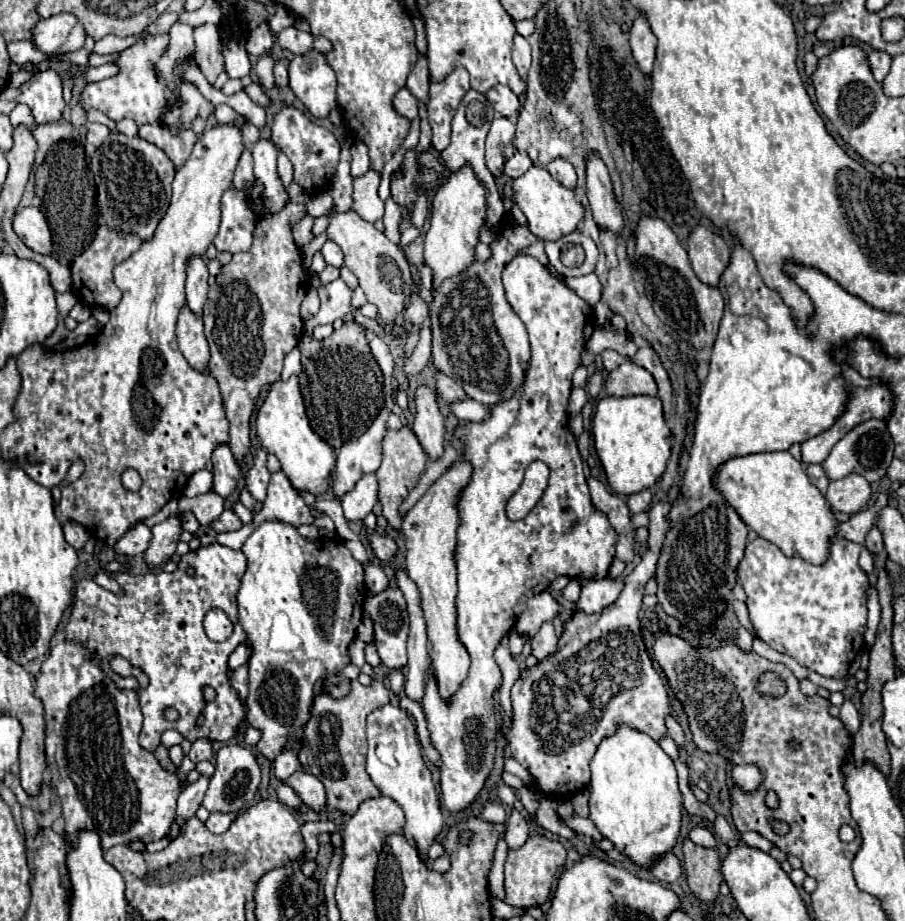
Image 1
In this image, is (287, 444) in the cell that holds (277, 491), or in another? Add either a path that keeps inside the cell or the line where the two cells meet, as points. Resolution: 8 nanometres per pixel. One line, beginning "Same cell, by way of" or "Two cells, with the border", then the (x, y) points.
Two cells, with the border (281, 469), (292, 483), (292, 486), (302, 494)

